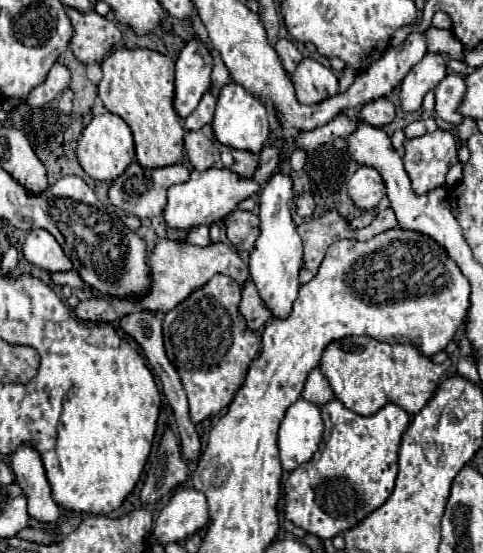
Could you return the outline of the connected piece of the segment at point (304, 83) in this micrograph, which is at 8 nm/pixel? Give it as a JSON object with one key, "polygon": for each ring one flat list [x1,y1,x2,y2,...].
{"polygon":[[303,58,291,76,297,100,301,104,317,104,337,94,339,82,335,74,313,58]]}

